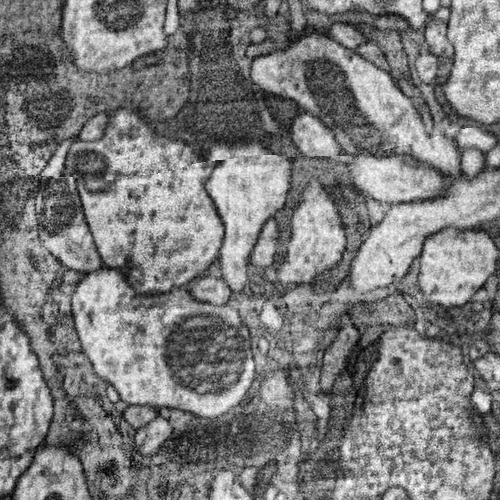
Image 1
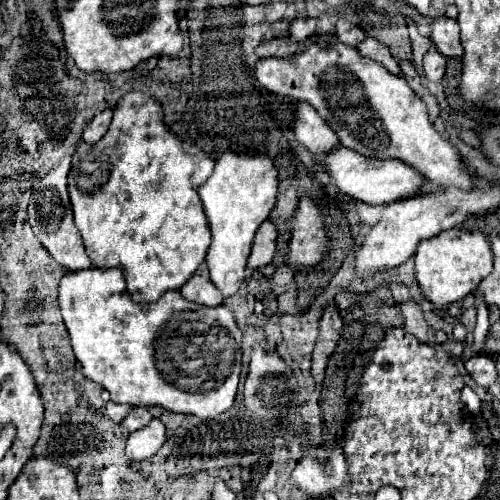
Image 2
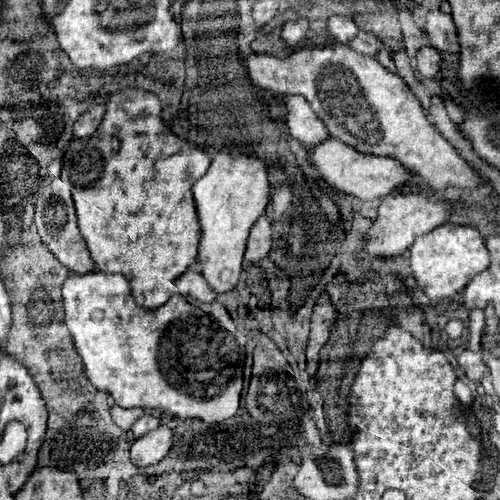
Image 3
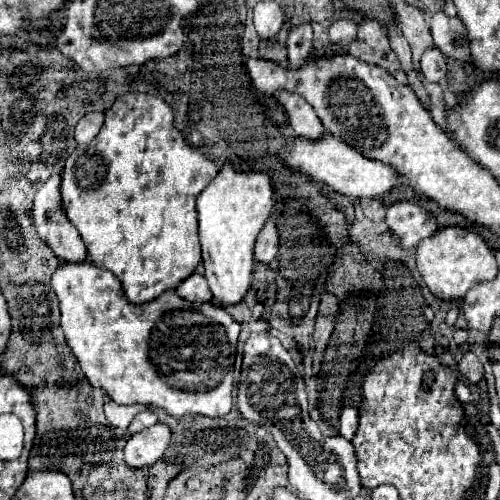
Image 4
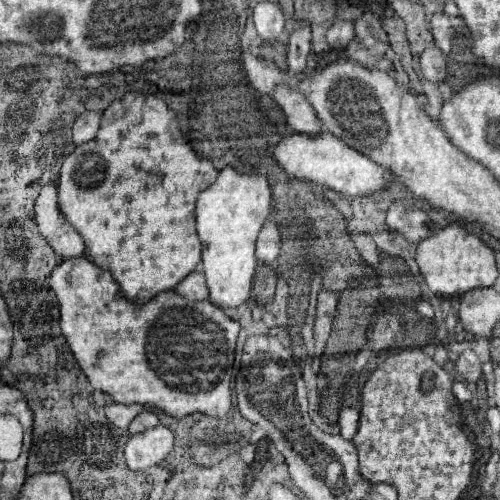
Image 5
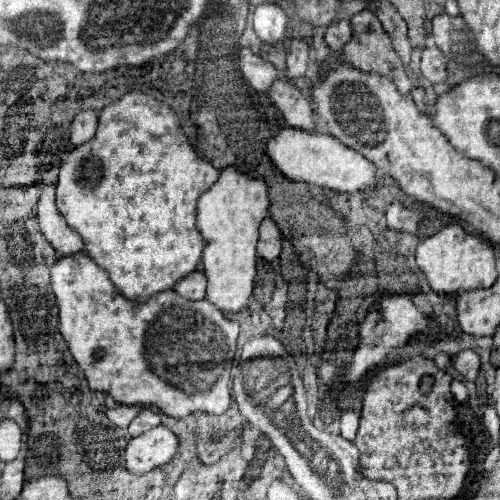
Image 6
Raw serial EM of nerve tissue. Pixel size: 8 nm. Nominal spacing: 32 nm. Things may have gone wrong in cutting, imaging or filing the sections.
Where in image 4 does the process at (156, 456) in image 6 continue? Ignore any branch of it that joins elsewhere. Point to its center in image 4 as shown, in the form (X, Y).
(141, 451)

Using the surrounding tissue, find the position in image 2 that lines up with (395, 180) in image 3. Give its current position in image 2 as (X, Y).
(401, 184)

